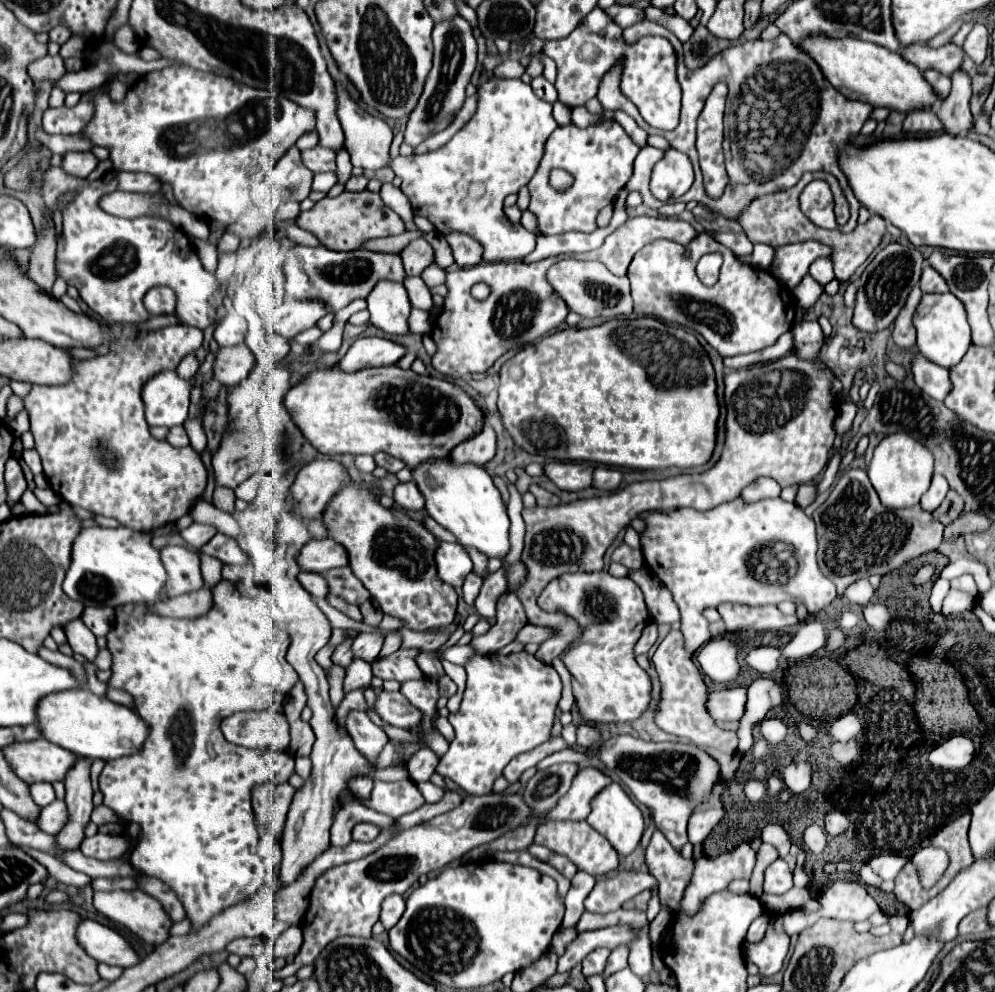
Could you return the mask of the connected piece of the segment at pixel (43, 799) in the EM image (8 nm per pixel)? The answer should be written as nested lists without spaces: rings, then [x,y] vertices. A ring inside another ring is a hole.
[[[36,782],[36,784],[32,784],[30,786],[30,796],[32,796],[32,800],[38,804],[38,806],[48,806],[56,796],[54,796],[54,788],[52,788],[52,784],[48,784],[48,782]]]

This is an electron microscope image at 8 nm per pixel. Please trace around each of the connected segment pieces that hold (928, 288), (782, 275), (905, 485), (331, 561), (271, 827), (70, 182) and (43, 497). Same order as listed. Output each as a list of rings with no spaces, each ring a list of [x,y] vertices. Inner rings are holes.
[[[924,264],[920,288],[922,288],[922,292],[948,292],[946,280],[930,264]]]
[[[814,240],[804,243],[774,246],[774,260],[770,272],[788,288],[792,290],[806,274],[810,264],[817,258],[831,256],[832,249],[819,245]]]
[[[890,434],[882,438],[882,442],[874,448],[872,462],[868,466],[868,476],[872,486],[876,488],[880,500],[888,508],[910,508],[920,502],[922,494],[928,490],[934,470],[932,452],[908,434]]]
[[[332,538],[310,540],[298,554],[298,564],[306,572],[324,572],[340,566],[348,566],[348,552],[344,546],[334,542]]]
[[[268,782],[256,786],[256,790],[252,790],[252,808],[258,820],[258,828],[272,832],[280,840],[292,796],[294,786],[290,782]]]
[[[48,166],[40,172],[38,182],[38,194],[44,198],[46,204],[50,204],[52,210],[56,210],[58,200],[64,194],[72,194],[72,200],[62,208],[62,234],[58,240],[58,252],[56,252],[56,274],[66,280],[68,286],[78,288],[82,300],[104,320],[108,322],[146,322],[150,314],[146,312],[142,298],[154,286],[170,286],[178,296],[178,310],[176,314],[182,318],[184,324],[196,326],[204,330],[206,326],[214,324],[216,310],[210,306],[210,298],[216,290],[216,278],[214,274],[206,272],[192,240],[176,226],[172,226],[166,220],[160,218],[118,218],[110,216],[100,208],[100,198],[108,192],[116,190],[132,190],[132,192],[160,192],[160,182],[150,174],[134,174],[134,172],[116,172],[110,170],[98,180],[80,180],[64,174],[62,168]]]
[[[34,488],[34,494],[36,494],[36,498],[38,498],[44,506],[54,506],[54,504],[60,504],[58,494],[56,494],[54,490],[50,490],[50,488],[46,488],[46,490],[42,490],[42,488]]]

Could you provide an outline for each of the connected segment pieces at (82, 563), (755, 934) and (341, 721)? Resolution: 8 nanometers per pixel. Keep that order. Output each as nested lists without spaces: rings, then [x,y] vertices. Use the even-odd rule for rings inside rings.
[[[124,526],[118,528],[82,528],[72,542],[72,564],[66,572],[64,592],[72,600],[94,606],[122,606],[128,602],[158,602],[166,586],[166,570],[158,550],[152,546],[152,536]]]
[[[766,916],[758,918],[758,920],[750,926],[750,930],[748,930],[748,934],[746,934],[746,942],[758,942],[758,940],[764,936],[764,932],[766,932],[768,922],[770,922],[770,918],[766,918]]]
[[[364,688],[360,690],[352,690],[344,696],[344,700],[338,704],[336,712],[334,712],[334,722],[346,730],[346,716],[352,712],[352,710],[360,710],[364,712]]]

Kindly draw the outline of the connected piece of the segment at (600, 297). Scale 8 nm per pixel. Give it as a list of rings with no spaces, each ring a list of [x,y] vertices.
[[[558,260],[556,264],[550,266],[548,274],[548,284],[560,294],[560,298],[566,302],[566,306],[584,316],[584,318],[616,318],[616,316],[628,316],[632,314],[632,298],[630,298],[630,282],[628,278],[614,276],[612,272],[606,270],[600,262],[582,262],[582,260]]]

